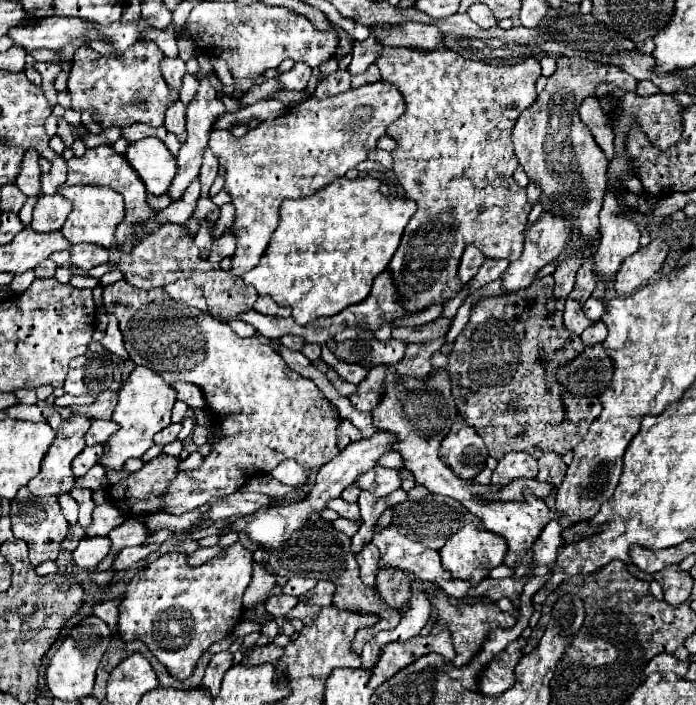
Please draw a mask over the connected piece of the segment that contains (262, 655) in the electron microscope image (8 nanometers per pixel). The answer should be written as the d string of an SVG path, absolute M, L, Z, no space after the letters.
M262 646L262 648L254 648L252 652L248 652L242 660L242 664L246 666L258 666L258 664L264 664L264 662L270 662L270 664L278 664L278 658L282 656L282 648L280 646Z

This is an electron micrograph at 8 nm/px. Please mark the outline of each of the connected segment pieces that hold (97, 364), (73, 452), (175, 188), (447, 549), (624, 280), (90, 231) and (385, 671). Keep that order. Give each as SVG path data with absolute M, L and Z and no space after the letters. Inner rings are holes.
M86 352L70 362L64 392L70 396L88 394L96 398L112 386L112 370L114 366L110 352Z
M72 414L72 420L62 422L62 430L56 434L54 444L42 460L40 474L26 486L34 496L60 496L70 492L74 486L70 464L84 448L84 434L88 426L90 418L84 414Z
M200 54L200 56L198 56L198 62L200 62L200 88L198 88L198 94L196 94L194 102L188 106L188 114L186 114L186 130L188 130L188 138L186 138L186 142L180 146L180 152L178 152L178 156L176 156L180 168L178 168L178 174L176 174L174 182L172 182L170 190L168 190L168 194L172 196L172 200L180 198L180 196L184 194L184 190L188 188L188 184L190 184L192 180L198 178L198 170L200 170L200 166L202 166L202 156L204 156L204 150L208 148L208 136L210 136L210 130L212 130L216 118L220 118L220 116L226 112L224 104L216 98L214 88L212 88L212 86L208 84L208 80L206 80L206 76L214 70L210 58L204 56L204 54Z
M468 524L460 528L442 548L440 548L440 558L446 570L450 570L456 580L464 580L468 584L480 584L490 576L490 572L504 562L506 554L506 540L502 536L496 536L488 530L480 530L474 524Z
M654 238L646 248L640 248L624 260L620 270L614 276L614 290L618 296L628 296L640 288L648 278L654 276L664 264L664 258L670 250L670 244L662 238Z
M64 182L58 194L64 196L68 202L72 202L72 212L68 214L68 220L62 226L62 234L72 244L92 242L110 248L116 242L114 230L124 220L124 200L118 192L106 186L70 186Z
M444 630L438 636L414 636L410 640L404 642L390 642L382 648L382 654L378 658L378 664L372 670L372 676L368 680L368 688L378 688L382 682L386 682L388 678L392 678L398 670L402 670L404 666L412 664L416 658L428 654L428 652L438 652L444 654L448 660L452 660L454 656L454 648L452 648L452 640L450 640L450 632Z

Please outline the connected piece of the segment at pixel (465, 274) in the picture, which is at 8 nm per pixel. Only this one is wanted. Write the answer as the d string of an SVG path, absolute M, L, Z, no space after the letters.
M468 246L466 250L464 250L464 254L462 254L462 258L460 258L460 268L458 268L458 276L460 276L460 280L466 284L466 282L470 282L474 276L476 276L476 272L478 272L478 268L480 268L480 264L482 264L482 252L480 250L476 250L474 246Z

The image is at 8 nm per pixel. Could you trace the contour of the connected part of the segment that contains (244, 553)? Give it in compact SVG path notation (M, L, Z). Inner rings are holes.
M240 542L228 546L224 556L212 558L202 566L190 566L188 554L180 552L156 558L126 584L118 616L122 640L138 638L146 642L172 676L188 678L198 658L242 620L242 596L252 578L252 562L253 553Z

